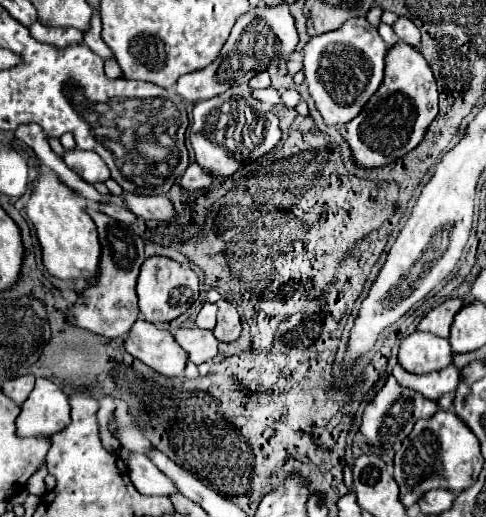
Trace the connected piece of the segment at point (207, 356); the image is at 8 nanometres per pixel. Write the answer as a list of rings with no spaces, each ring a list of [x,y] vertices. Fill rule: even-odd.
[[[179,328],[175,334],[175,340],[187,352],[189,360],[197,366],[215,358],[217,346],[219,346],[213,332],[211,330],[205,332],[201,328]]]

